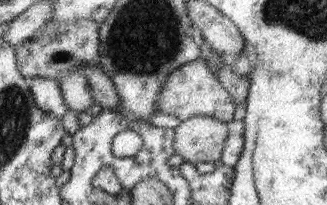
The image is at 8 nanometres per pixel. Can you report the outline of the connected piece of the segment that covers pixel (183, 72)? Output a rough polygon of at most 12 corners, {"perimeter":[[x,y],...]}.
{"perimeter":[[203,59],[162,83],[157,110],[233,121],[233,97]]}

